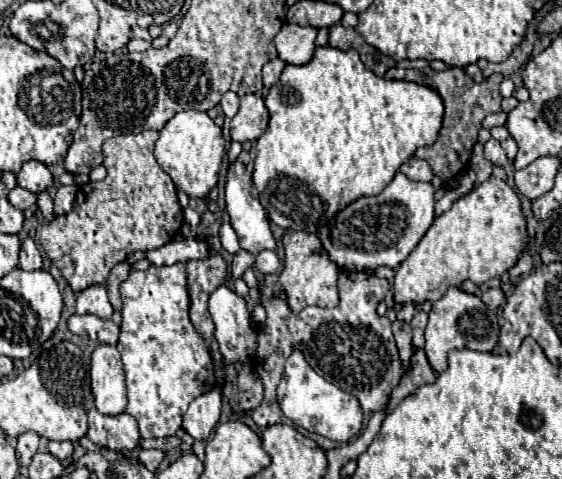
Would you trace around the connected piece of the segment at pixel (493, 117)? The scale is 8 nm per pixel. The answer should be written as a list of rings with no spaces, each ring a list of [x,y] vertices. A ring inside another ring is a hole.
[[[503,111],[499,113],[489,114],[483,121],[482,127],[490,130],[492,127],[504,125],[507,119],[507,114]]]

